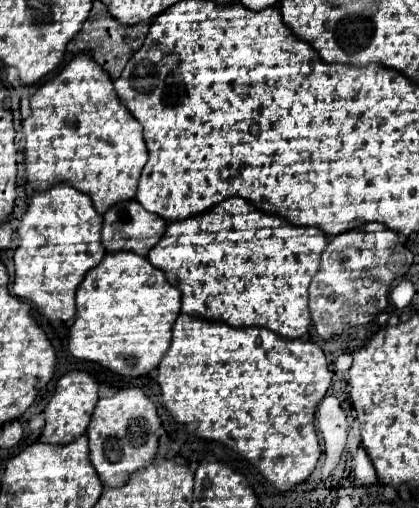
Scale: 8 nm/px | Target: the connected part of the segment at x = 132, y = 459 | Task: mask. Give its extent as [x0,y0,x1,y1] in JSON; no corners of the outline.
[86,387,160,487]

